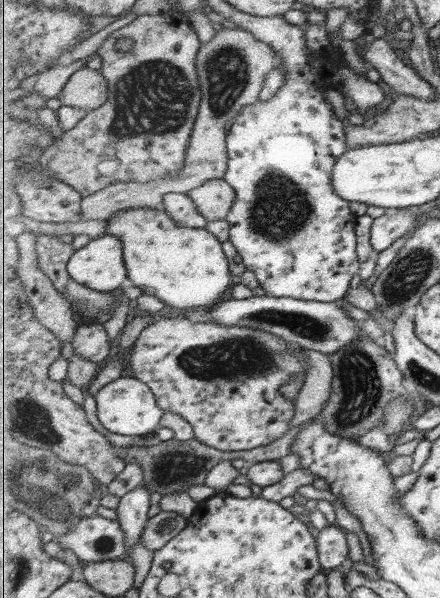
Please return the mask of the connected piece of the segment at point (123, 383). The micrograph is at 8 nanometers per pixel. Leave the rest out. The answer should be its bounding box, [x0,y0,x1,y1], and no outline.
[94,377,164,436]

